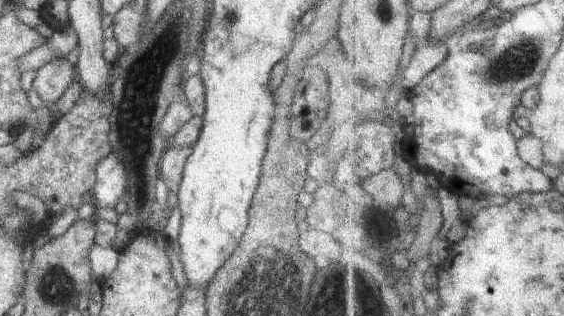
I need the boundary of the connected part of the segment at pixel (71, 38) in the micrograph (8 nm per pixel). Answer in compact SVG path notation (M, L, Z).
M68 25L63 30L55 30L44 45L20 55L18 63L18 73L22 75L27 71L40 69L44 64L54 61L54 59L65 58L68 53L72 53L78 46L78 34L76 30Z

